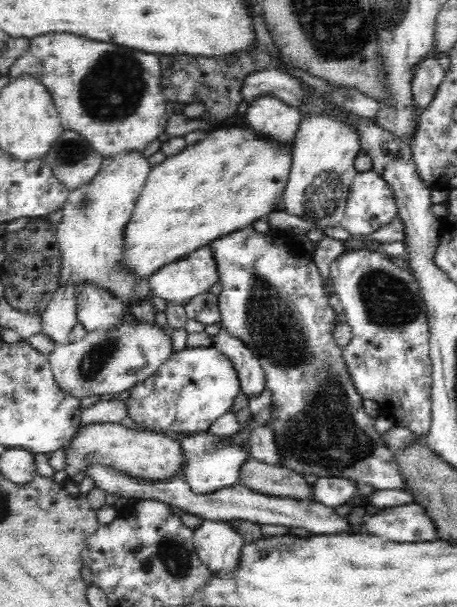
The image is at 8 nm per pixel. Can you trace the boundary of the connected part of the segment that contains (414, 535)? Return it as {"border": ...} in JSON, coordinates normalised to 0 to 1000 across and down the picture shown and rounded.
{"border":[[[915,829],[884,830],[832,840],[799,855],[799,868],[810,881],[834,885],[840,891],[858,893],[945,893],[954,890],[954,865],[937,852],[934,839]]]}

